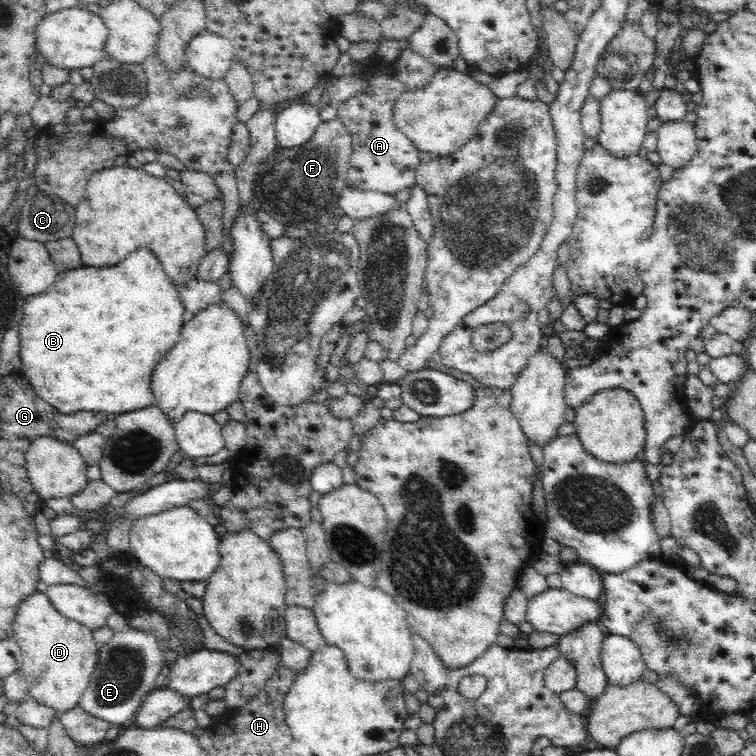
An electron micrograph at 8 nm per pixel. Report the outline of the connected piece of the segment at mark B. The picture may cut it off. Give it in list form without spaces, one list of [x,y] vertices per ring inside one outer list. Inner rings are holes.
[[[136,250],[124,262],[108,268],[84,267],[59,273],[44,292],[24,298],[24,320],[20,322],[20,374],[40,400],[62,415],[78,412],[120,415],[154,404],[148,388],[152,368],[176,345],[184,324],[183,306],[177,287],[164,272],[155,254]]]

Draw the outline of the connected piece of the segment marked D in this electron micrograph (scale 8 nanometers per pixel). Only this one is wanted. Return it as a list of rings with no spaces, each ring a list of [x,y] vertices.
[[[34,591],[18,605],[13,618],[12,639],[22,651],[23,663],[20,671],[29,684],[29,698],[55,710],[58,715],[79,706],[80,697],[86,690],[98,662],[99,645],[93,639],[93,632],[80,622],[64,618],[51,605],[46,594]]]

